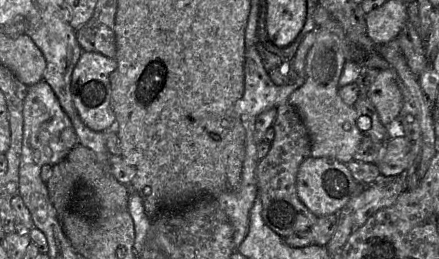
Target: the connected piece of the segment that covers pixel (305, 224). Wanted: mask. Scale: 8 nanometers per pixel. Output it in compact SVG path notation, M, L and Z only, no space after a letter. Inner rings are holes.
M288 102L277 108L273 128L275 136L268 154L257 163L256 180L263 220L275 233L285 238L293 233L310 230L318 219L300 201L296 189L299 167L311 156L311 140L300 115Z

